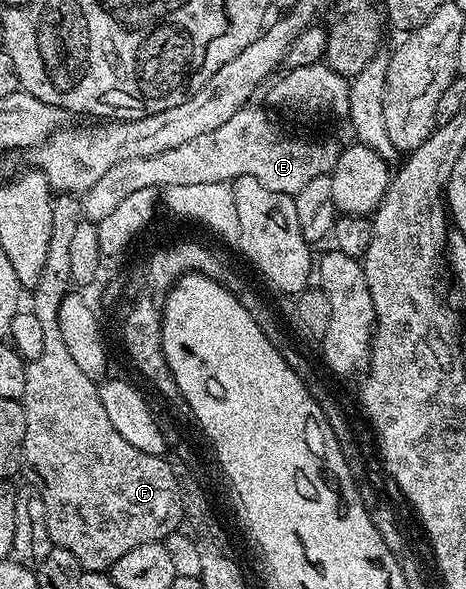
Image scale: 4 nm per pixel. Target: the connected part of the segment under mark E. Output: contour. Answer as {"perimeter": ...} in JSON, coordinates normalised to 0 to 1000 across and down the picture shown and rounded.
{"perimeter":[[[545,175],[530,177],[494,202],[472,209],[459,222],[446,222],[442,229],[427,229],[421,236],[410,236],[406,243],[386,243],[386,250],[369,250],[369,256],[343,256],[343,263],[326,263],[309,270],[266,270],[249,277],[245,284],[232,284],[223,297],[206,309],[206,317],[197,317],[180,329],[176,341],[176,360],[182,374],[208,379],[232,365],[232,358],[283,331],[283,324],[303,324],[307,317],[320,321],[333,317],[363,317],[369,314],[401,314],[403,311],[472,311],[474,307],[500,311],[511,301],[539,301],[549,304],[575,324],[601,324],[624,331],[639,328],[652,311],[667,304],[695,301],[706,295],[717,284],[721,253],[715,253],[700,239],[655,239],[648,233],[620,233],[575,194],[569,183],[552,185]]]}

